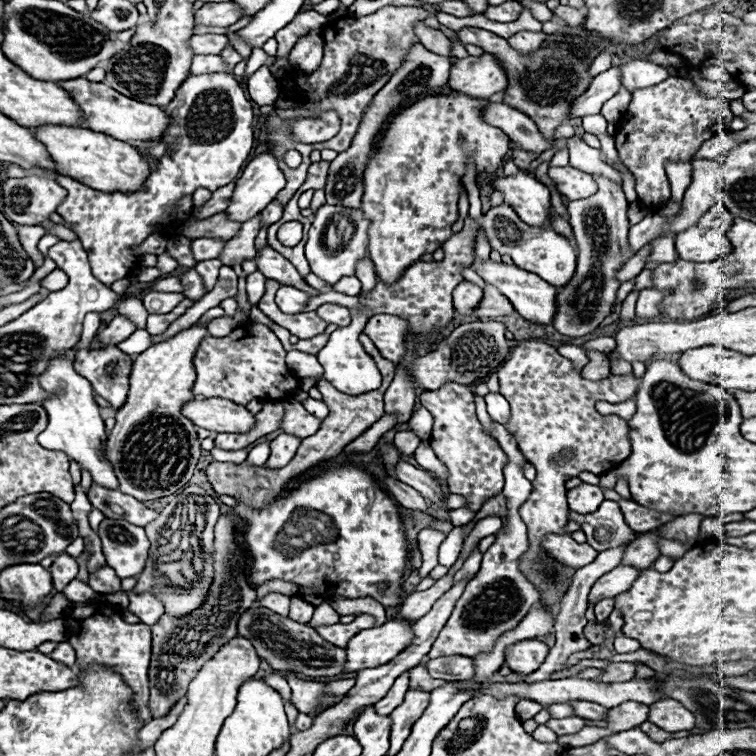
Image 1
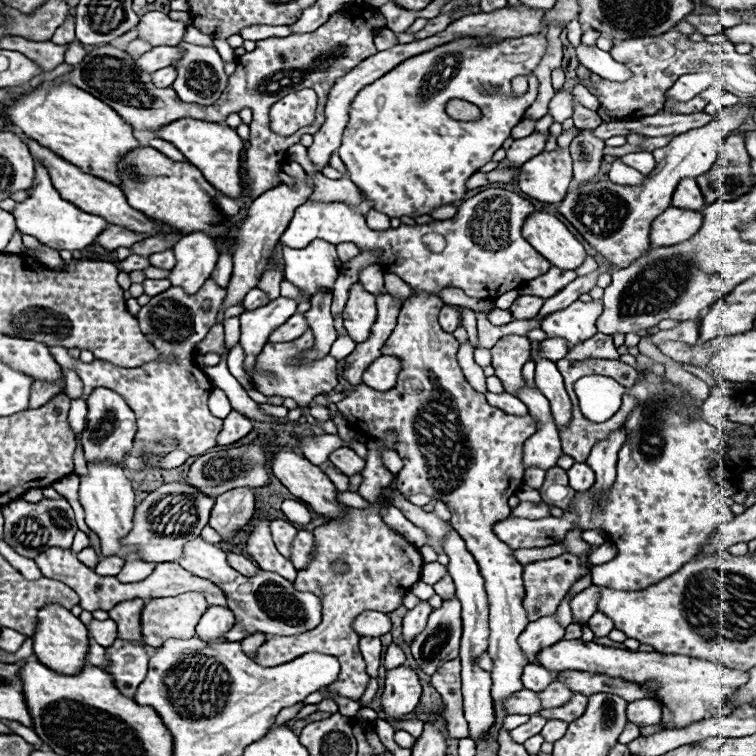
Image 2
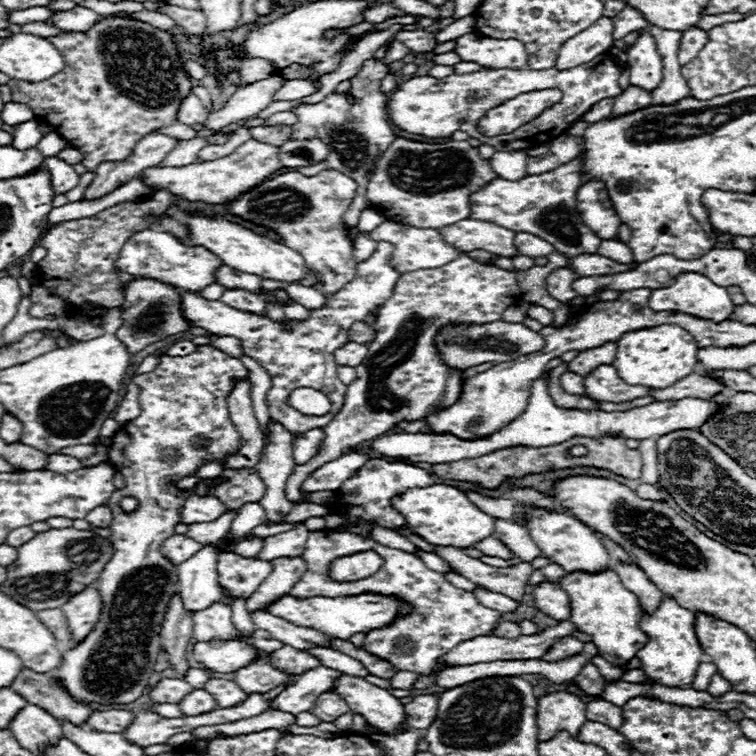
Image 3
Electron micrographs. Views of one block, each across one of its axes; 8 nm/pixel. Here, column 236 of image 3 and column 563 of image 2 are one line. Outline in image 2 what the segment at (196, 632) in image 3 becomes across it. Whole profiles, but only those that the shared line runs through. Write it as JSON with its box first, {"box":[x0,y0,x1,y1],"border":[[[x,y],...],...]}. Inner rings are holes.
{"box":[518,616,564,664],"border":[[[544,616],[526,626],[526,630],[518,638],[518,644],[530,664],[540,664],[536,660],[540,650],[560,642],[562,638],[564,638],[564,630],[556,622],[556,616]]]}

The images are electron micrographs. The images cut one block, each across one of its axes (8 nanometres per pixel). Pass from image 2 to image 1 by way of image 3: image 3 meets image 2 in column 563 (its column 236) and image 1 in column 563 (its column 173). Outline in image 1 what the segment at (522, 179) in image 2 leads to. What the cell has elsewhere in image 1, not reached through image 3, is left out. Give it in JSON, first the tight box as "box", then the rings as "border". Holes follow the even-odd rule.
{"box":[548,166,598,200],"border":[[[572,166],[550,168],[548,176],[556,182],[560,194],[568,196],[570,200],[588,198],[588,196],[596,194],[596,190],[598,190],[598,184],[596,184],[596,180],[590,174],[580,172],[576,168],[572,168]]]}

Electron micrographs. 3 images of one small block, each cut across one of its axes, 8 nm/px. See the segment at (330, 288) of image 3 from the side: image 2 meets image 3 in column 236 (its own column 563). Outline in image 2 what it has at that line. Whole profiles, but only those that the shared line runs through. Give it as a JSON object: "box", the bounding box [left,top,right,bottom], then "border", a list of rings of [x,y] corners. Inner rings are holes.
{"box":[558,100,752,266],"border":[[[744,100],[732,108],[728,114],[720,114],[718,120],[702,128],[694,128],[686,134],[674,136],[672,142],[664,148],[654,150],[656,168],[642,180],[638,186],[622,186],[610,180],[606,182],[586,182],[580,186],[572,186],[564,200],[558,204],[558,212],[586,238],[586,242],[606,258],[612,266],[628,266],[642,254],[650,252],[648,240],[648,226],[652,218],[670,206],[672,190],[676,190],[676,182],[680,178],[696,178],[710,170],[718,156],[718,146],[728,138],[732,130],[736,130],[750,114],[752,114],[752,100]]]}

